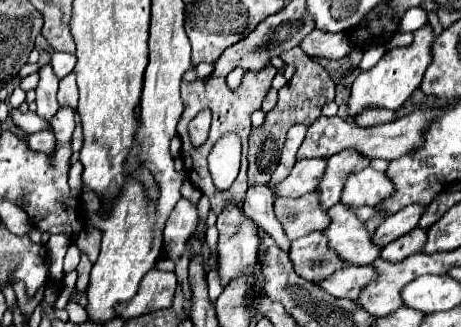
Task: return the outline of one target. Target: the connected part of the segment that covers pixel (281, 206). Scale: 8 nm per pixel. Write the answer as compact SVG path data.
M307 193L297 199L277 197L275 217L283 225L289 241L309 235L311 231L323 231L329 225L329 215L319 207L317 193Z

